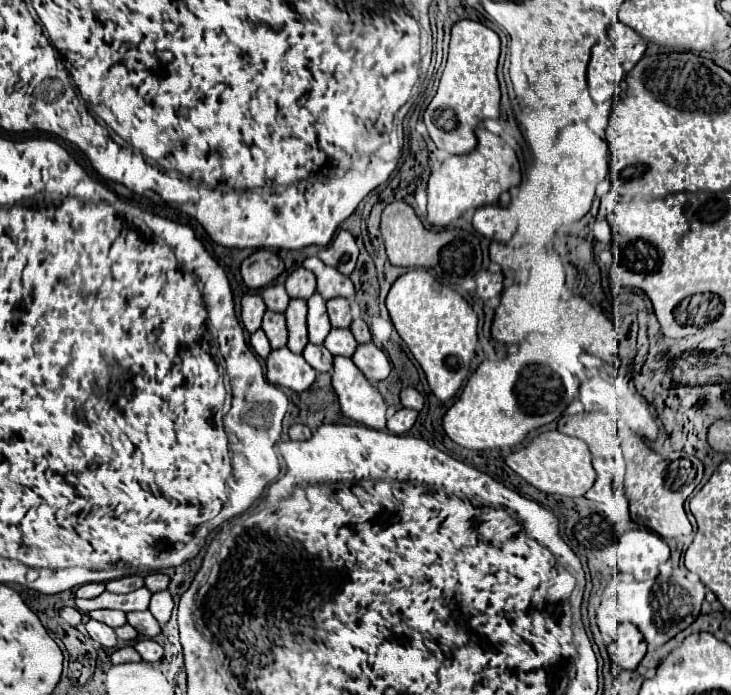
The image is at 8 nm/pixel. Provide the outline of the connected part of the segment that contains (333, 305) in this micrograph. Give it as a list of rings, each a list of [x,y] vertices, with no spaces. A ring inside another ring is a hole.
[[[330,299],[328,303],[328,315],[332,327],[350,327],[352,315],[350,315],[350,301],[348,299]]]

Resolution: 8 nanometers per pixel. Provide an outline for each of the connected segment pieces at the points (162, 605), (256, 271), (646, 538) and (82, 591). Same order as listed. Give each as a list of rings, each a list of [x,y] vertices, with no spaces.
[[[158,591],[158,593],[152,595],[148,609],[154,613],[154,617],[158,619],[160,625],[166,625],[168,619],[170,619],[172,607],[174,607],[174,601],[172,601],[170,591]]]
[[[258,249],[254,251],[248,259],[242,261],[240,265],[240,275],[244,279],[244,283],[250,289],[262,289],[268,283],[272,283],[280,273],[284,271],[284,263],[282,259],[268,251],[268,249]]]
[[[632,529],[618,541],[618,569],[630,573],[636,581],[656,577],[658,567],[668,557],[670,547],[666,541],[648,529]]]
[[[86,583],[82,587],[78,587],[76,591],[76,597],[82,597],[82,599],[92,599],[96,595],[104,593],[104,583]]]

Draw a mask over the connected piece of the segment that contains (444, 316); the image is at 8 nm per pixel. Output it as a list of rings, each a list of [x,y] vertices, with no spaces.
[[[408,269],[400,275],[386,297],[386,307],[398,335],[424,369],[432,393],[440,401],[452,399],[470,371],[478,343],[474,309],[460,293],[439,283],[426,269]]]

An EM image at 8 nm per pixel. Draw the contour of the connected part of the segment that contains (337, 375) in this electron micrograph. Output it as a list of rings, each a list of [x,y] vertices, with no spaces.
[[[334,357],[332,387],[344,417],[378,431],[386,429],[386,403],[378,389],[352,365],[350,357]]]

